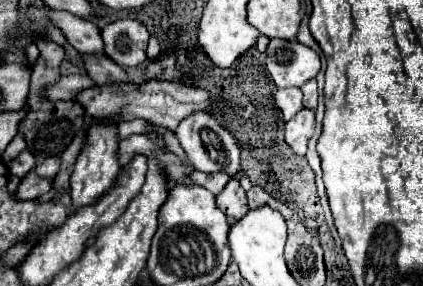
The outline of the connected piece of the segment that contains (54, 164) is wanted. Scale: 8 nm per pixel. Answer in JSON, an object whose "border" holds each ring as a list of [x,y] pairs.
{"border":[[[47,158],[43,164],[39,164],[35,170],[39,176],[45,176],[45,178],[53,178],[57,172],[59,172],[59,166],[61,166],[61,160],[59,158]]]}

